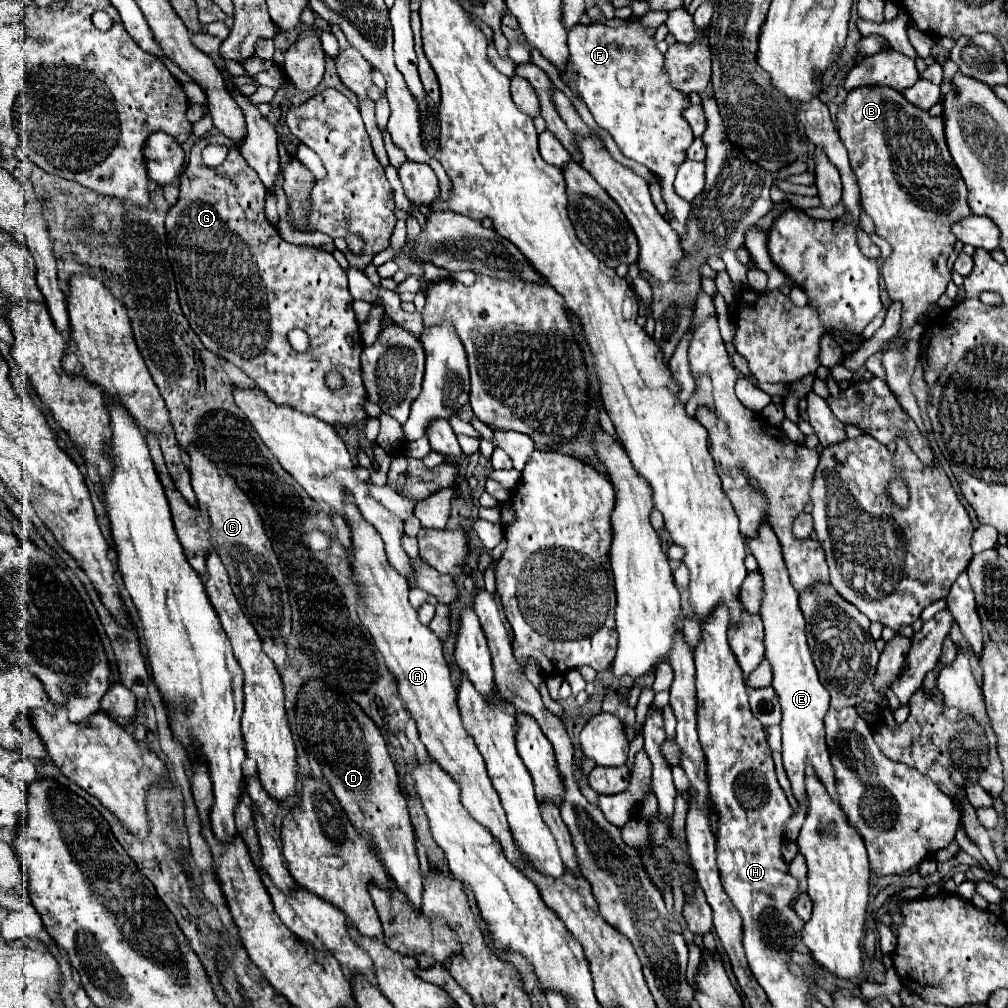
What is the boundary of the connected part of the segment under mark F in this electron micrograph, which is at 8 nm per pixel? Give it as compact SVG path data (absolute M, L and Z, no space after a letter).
M631 16L629 24L617 28L599 22L587 26L575 24L573 32L569 32L571 70L577 70L577 90L595 122L613 136L623 156L645 164L659 178L669 224L677 234L685 234L691 204L675 194L673 180L679 164L687 158L687 148L695 140L683 118L691 102L689 96L669 88L663 70L663 54L657 50L653 34L655 28L645 28L639 16Z

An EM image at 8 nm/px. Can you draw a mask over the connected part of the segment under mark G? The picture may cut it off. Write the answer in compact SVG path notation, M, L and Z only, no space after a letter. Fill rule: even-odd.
M213 134L213 136L203 136L199 138L193 148L191 148L191 154L189 154L189 160L187 160L187 166L181 174L181 180L179 180L179 200L175 206L171 206L171 210L167 212L167 218L165 218L165 230L167 230L167 248L169 248L169 264L173 268L173 276L175 276L175 282L177 282L177 294L179 294L179 302L181 302L181 310L185 312L185 318L189 320L193 332L201 338L201 342L205 344L205 348L209 348L211 352L215 352L217 356L223 356L225 360L229 360L231 364L235 364L237 368L241 368L273 402L277 404L289 404L293 408L297 408L299 412L305 412L305 414L313 414L329 424L351 424L355 420L363 420L367 418L365 410L363 410L363 402L367 400L365 398L365 386L363 386L363 380L361 380L361 366L359 366L359 356L361 356L361 350L363 350L363 342L361 342L361 334L359 334L359 322L355 318L355 312L351 308L351 294L349 294L349 288L347 288L347 274L345 270L337 264L337 260L333 258L333 254L325 252L325 250L319 250L319 248L311 248L311 246L295 246L295 244L289 244L285 242L279 234L277 234L277 228L267 220L265 216L265 186L261 184L257 172L253 172L247 164L245 164L245 158L241 156L241 152L237 148L231 146L229 140L225 140L225 136L221 134ZM209 144L223 144L229 148L229 156L225 158L225 162L221 166L215 166L215 168L209 168L203 164L201 160L201 150ZM293 328L299 328L303 332L309 334L309 350L307 352L297 352L291 348L291 344L287 342L287 332L293 330ZM329 372L339 372L343 376L343 386L345 388L339 388L339 390L331 390L327 384L325 384L325 376Z

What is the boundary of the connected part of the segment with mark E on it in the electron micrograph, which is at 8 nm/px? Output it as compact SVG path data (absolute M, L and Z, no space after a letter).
M761 524L757 536L747 538L747 546L759 564L759 572L763 576L763 598L761 598L761 620L765 626L765 660L773 670L773 690L779 696L783 720L783 766L787 778L791 782L793 794L797 800L807 800L805 794L805 762L809 760L825 784L827 792L837 800L835 784L833 784L833 766L829 764L827 744L825 744L825 728L823 718L829 710L829 692L819 682L817 670L813 666L813 658L805 638L805 620L799 610L799 596L789 580L781 546L769 524Z

